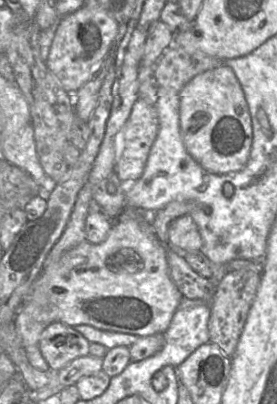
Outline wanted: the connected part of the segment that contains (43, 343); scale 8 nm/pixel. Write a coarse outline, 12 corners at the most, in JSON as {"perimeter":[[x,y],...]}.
{"perimeter":[[56,321],[37,345],[50,370],[89,355],[90,342]]}

